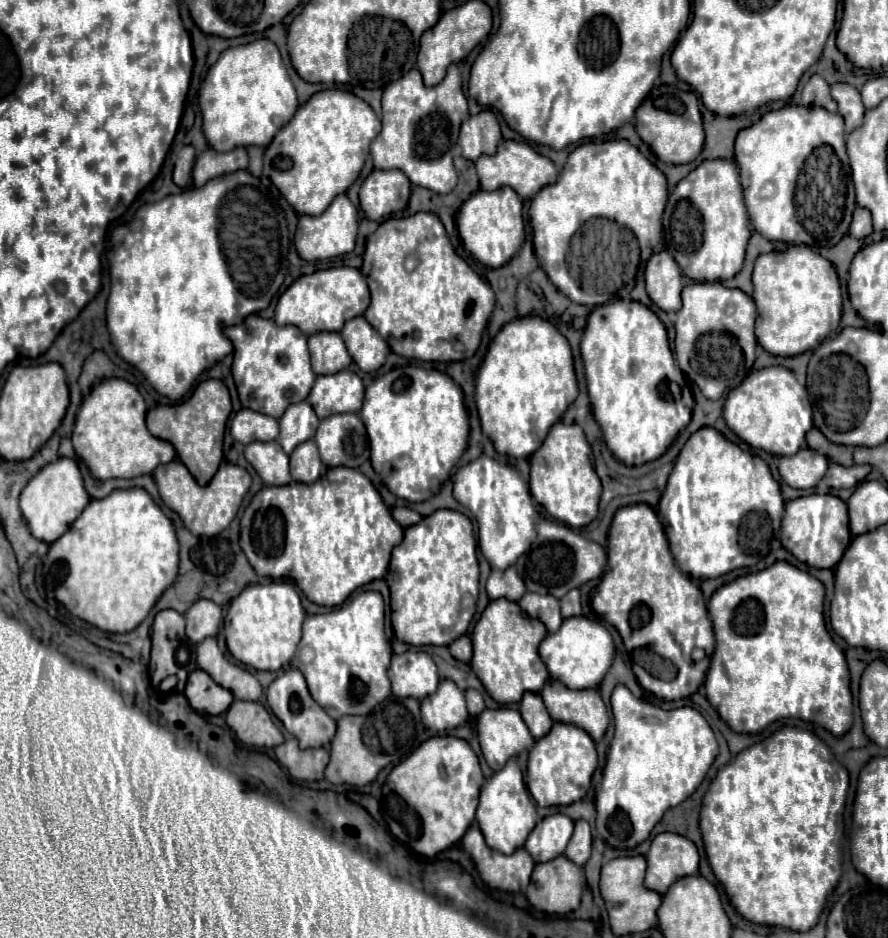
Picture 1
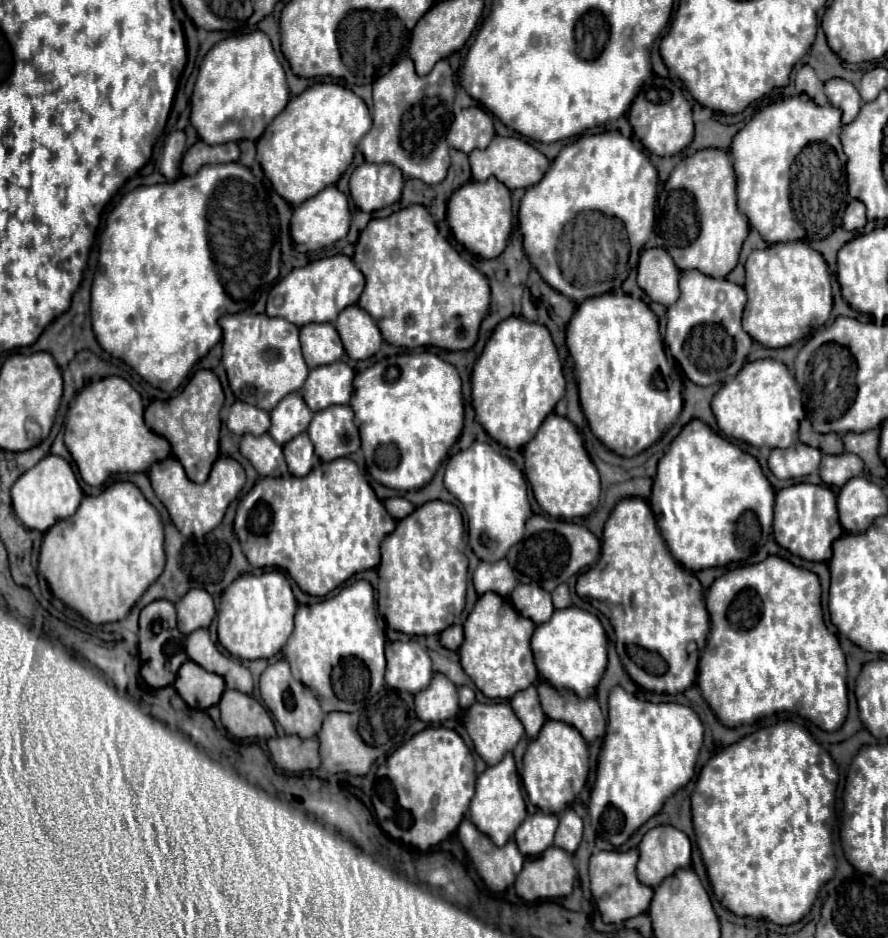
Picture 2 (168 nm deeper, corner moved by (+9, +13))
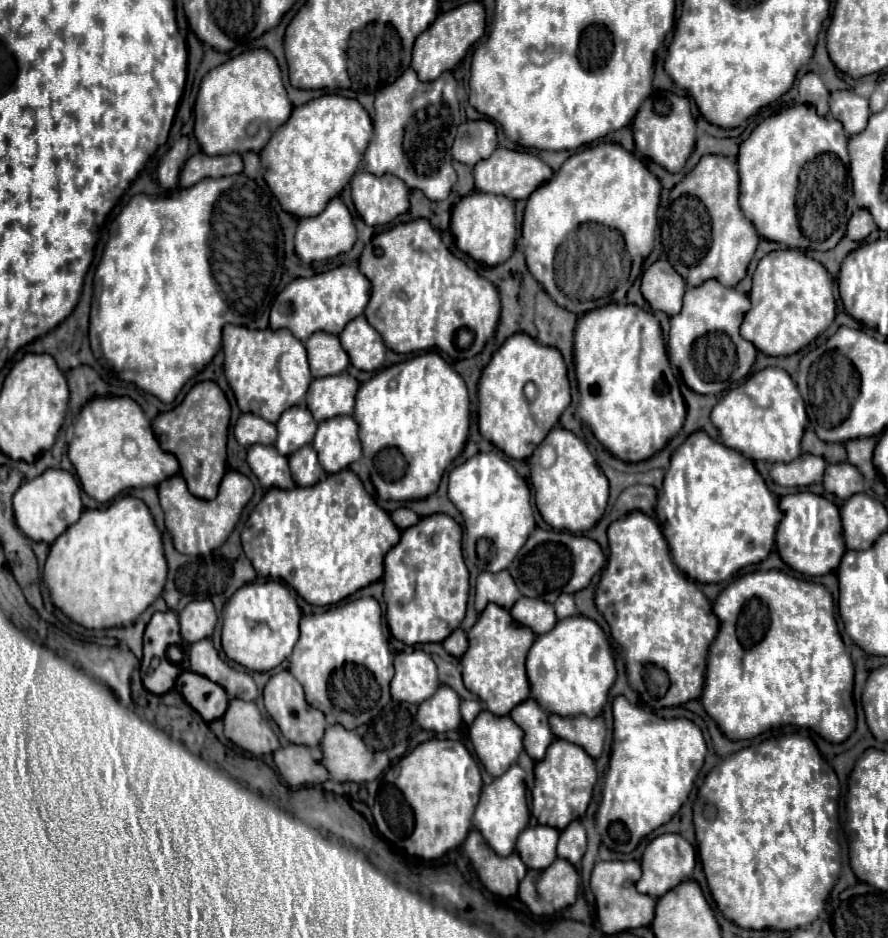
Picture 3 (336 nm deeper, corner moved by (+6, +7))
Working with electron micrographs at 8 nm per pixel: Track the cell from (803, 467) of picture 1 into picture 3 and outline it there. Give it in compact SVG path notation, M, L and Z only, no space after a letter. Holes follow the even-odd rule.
M800 455L790 463L774 463L770 477L782 487L804 487L816 481L822 481L826 461L816 455Z

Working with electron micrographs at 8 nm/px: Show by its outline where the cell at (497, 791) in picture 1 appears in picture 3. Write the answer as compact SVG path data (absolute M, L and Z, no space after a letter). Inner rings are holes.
M512 765L504 775L496 777L490 785L482 789L480 803L476 805L472 825L484 835L488 845L502 857L510 855L514 851L516 837L520 831L526 829L530 819L528 805L526 805L526 785L524 785L524 771L520 765Z

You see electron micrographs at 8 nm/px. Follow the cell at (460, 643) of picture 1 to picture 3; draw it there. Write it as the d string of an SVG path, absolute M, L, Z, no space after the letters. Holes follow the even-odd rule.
M456 629L450 637L446 637L442 641L444 649L454 655L454 657L462 657L466 653L466 647L468 647L468 641L466 641L466 633L462 629Z

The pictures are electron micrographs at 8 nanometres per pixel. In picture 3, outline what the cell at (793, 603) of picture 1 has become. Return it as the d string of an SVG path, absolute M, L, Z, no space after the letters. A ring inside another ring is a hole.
M756 571L732 581L714 601L720 631L710 645L702 705L732 741L752 739L780 725L808 727L830 743L842 743L856 727L852 701L854 665L834 619L832 595L824 585L800 581L784 571Z

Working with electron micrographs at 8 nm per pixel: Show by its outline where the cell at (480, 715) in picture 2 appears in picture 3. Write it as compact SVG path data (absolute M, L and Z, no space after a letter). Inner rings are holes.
M480 711L470 725L470 741L476 749L484 769L498 777L512 763L516 763L522 751L522 729L510 719L510 715L498 717L490 711Z

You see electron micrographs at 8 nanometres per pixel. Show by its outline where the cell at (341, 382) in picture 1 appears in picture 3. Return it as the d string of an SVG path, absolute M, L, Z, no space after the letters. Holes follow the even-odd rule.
M346 371L314 379L306 393L306 403L316 421L330 419L330 415L352 415L358 381Z

